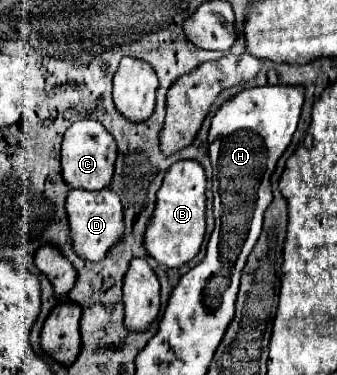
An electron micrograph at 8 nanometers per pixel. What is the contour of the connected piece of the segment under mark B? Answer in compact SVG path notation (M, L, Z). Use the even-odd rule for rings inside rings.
M197 160L175 162L157 192L157 212L145 232L147 252L163 266L177 268L197 256L205 236L205 170Z

